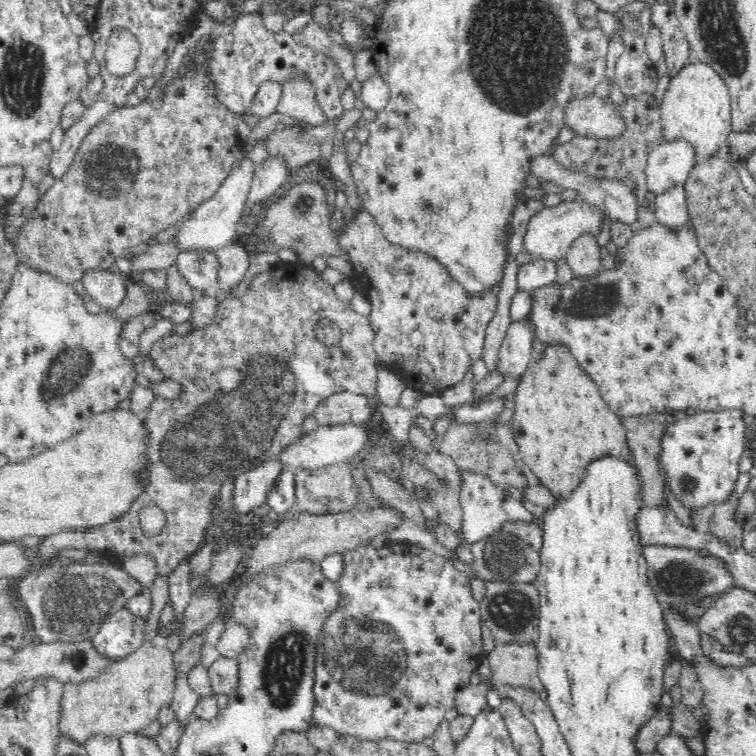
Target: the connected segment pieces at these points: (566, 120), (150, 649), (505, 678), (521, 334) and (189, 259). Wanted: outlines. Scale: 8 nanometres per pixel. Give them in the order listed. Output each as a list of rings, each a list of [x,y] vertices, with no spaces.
[[[594,94],[572,97],[563,106],[563,124],[581,137],[613,137],[623,132],[616,104]]]
[[[146,638],[140,648],[127,654],[112,666],[106,666],[98,677],[79,683],[64,683],[61,735],[83,743],[92,735],[121,738],[144,731],[163,711],[169,711],[176,689],[177,670],[170,650]]]
[[[504,643],[495,645],[487,655],[491,679],[497,686],[502,684],[523,685],[530,689],[544,690],[539,679],[537,667],[537,648],[532,646],[516,646]]]
[[[526,320],[512,322],[497,352],[495,370],[504,378],[517,378],[526,372],[532,358],[534,336]]]
[[[183,250],[177,257],[179,273],[186,278],[197,293],[214,290],[218,284],[218,272],[222,256],[220,252],[207,250]]]

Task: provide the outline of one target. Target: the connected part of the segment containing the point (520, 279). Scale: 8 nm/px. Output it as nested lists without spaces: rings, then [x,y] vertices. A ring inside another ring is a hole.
[[[534,259],[522,264],[516,274],[518,291],[530,292],[552,284],[557,280],[557,264],[555,261]]]

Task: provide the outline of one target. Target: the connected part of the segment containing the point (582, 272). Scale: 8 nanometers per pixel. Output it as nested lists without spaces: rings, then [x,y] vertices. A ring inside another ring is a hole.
[[[582,233],[572,242],[565,259],[576,278],[592,276],[601,269],[600,250],[594,233]]]

